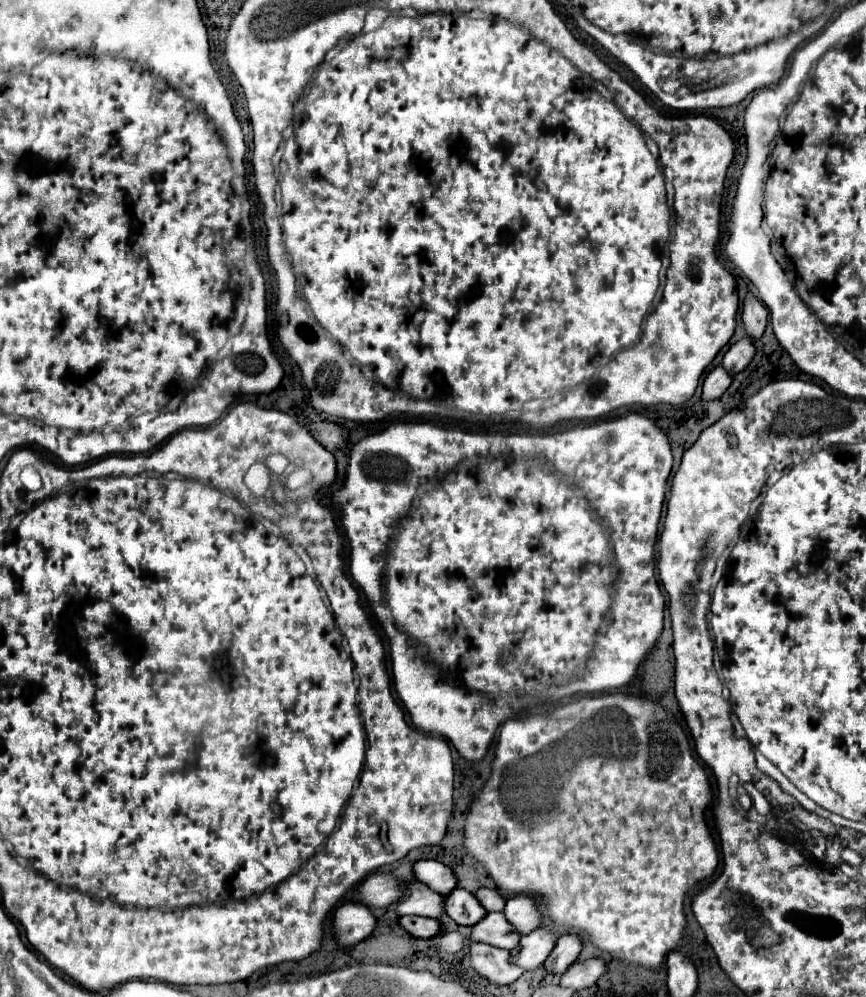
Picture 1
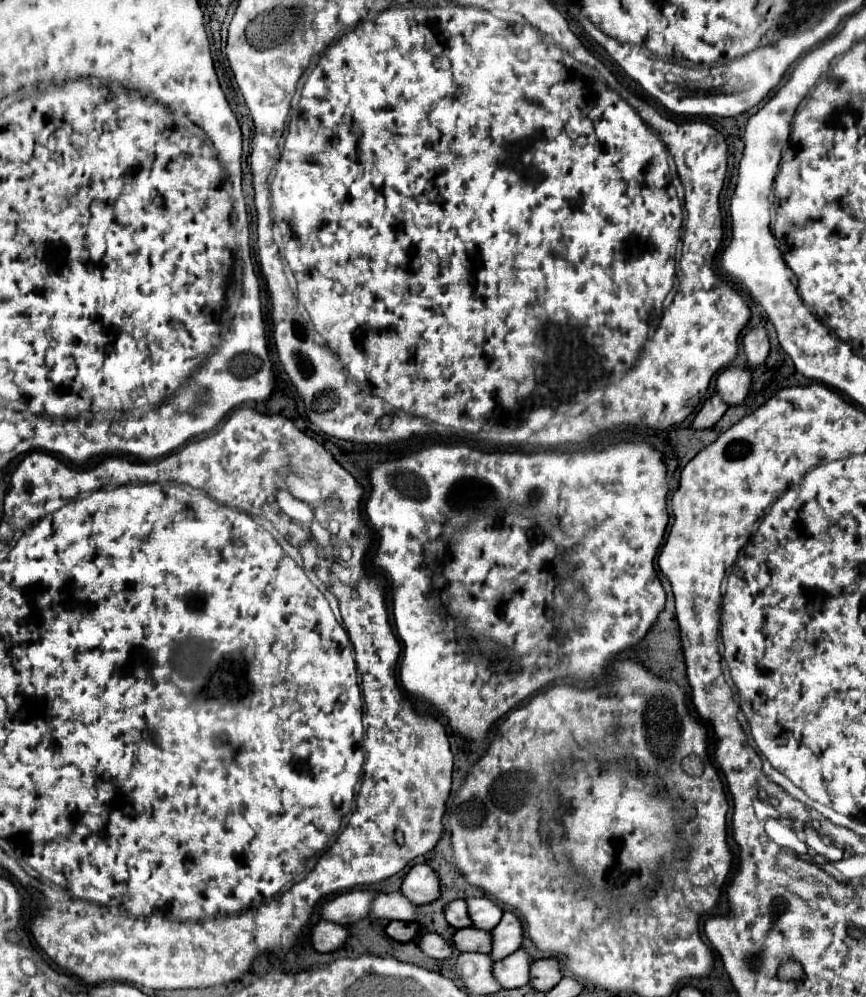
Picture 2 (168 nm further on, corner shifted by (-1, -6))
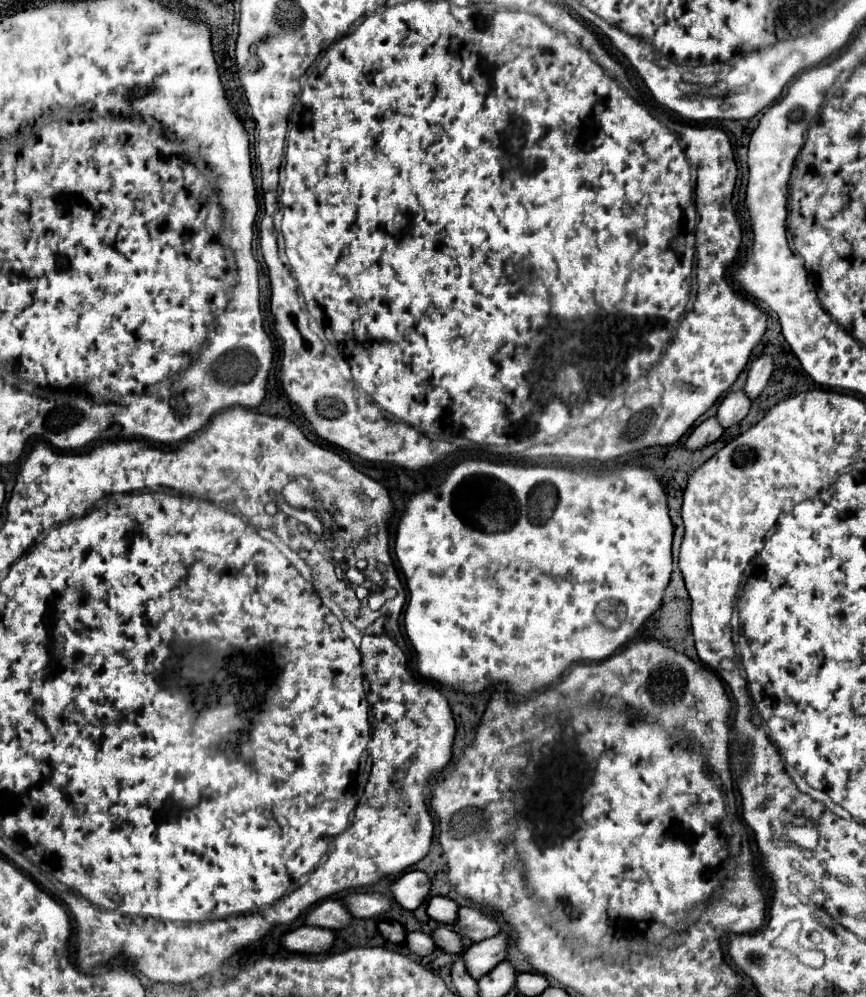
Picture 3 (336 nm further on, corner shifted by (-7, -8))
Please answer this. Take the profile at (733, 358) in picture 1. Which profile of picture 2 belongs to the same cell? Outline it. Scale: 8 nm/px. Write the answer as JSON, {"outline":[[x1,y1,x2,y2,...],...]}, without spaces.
{"outline":[[728,366,720,372,716,380,716,390,728,406,740,404,748,394,750,378,752,378,752,372,748,366]]}

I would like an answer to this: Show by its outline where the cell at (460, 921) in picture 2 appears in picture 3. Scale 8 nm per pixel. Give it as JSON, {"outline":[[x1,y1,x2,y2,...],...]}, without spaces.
{"outline":[[434,896,428,900,428,916,440,924,452,926,456,922,456,912,458,904,446,896]]}

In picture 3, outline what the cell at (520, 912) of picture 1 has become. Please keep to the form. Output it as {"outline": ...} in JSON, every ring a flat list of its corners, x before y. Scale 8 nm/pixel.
{"outline":[[504,934,492,936,488,940,476,942,470,948,466,948,462,952,462,960,468,968,470,976,476,976,476,980,484,974,488,974,496,964,500,964,506,958,506,948,508,948,508,940]]}

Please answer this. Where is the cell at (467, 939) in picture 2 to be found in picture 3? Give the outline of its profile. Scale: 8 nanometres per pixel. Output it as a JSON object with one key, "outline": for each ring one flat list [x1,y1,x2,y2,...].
{"outline":[[448,926,436,928,436,930,432,932,432,940,434,940,436,948,442,948,444,952,450,952,450,954,462,954,462,952,464,952,460,934,454,932,454,930,448,928]]}

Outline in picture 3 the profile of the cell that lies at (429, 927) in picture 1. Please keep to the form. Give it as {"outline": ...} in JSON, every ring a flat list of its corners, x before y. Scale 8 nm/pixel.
{"outline":[[380,920,378,922,378,932,392,944,402,944,404,936,406,936,404,926,396,920]]}

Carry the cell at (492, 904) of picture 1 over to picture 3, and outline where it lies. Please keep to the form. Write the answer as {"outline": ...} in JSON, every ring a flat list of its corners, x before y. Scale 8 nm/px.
{"outline":[[460,908,454,928,460,932,460,936,464,936,472,942,492,938,500,932,496,916,486,914,480,908]]}

